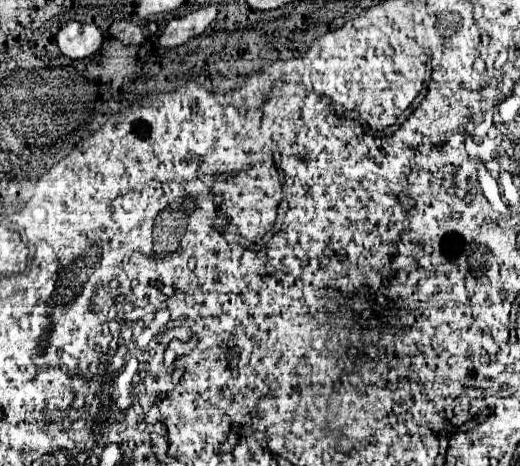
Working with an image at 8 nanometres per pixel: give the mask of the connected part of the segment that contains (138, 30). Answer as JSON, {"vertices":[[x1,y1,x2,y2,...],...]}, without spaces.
{"vertices":[[116,22,110,26,110,34,120,40,122,44,130,46,130,44,142,44,144,42,144,28,132,22]]}

